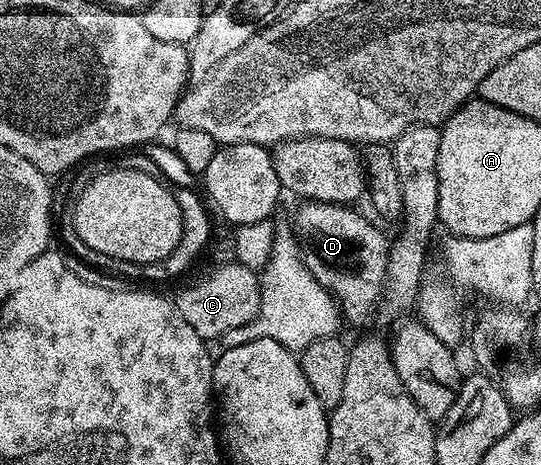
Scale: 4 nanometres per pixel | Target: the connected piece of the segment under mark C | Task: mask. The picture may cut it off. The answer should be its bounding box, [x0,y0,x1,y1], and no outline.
[176,263,260,339]

